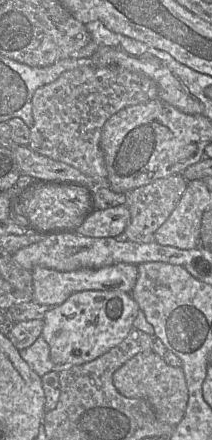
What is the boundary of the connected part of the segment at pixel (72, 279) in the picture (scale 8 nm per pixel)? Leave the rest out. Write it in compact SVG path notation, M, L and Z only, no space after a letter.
M118 263L98 269L80 268L73 271L57 271L43 266L31 270L33 280L32 300L38 304L54 307L66 301L73 293L85 290L121 290L131 293L137 276L138 265Z

